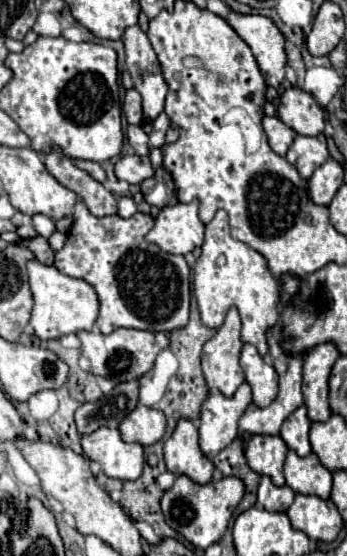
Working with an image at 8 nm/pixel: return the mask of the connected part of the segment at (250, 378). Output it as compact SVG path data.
M243 345L241 351L241 367L245 371L245 381L253 389L253 403L259 407L267 407L279 391L279 375L277 371L265 363L265 359L257 353L257 347Z

